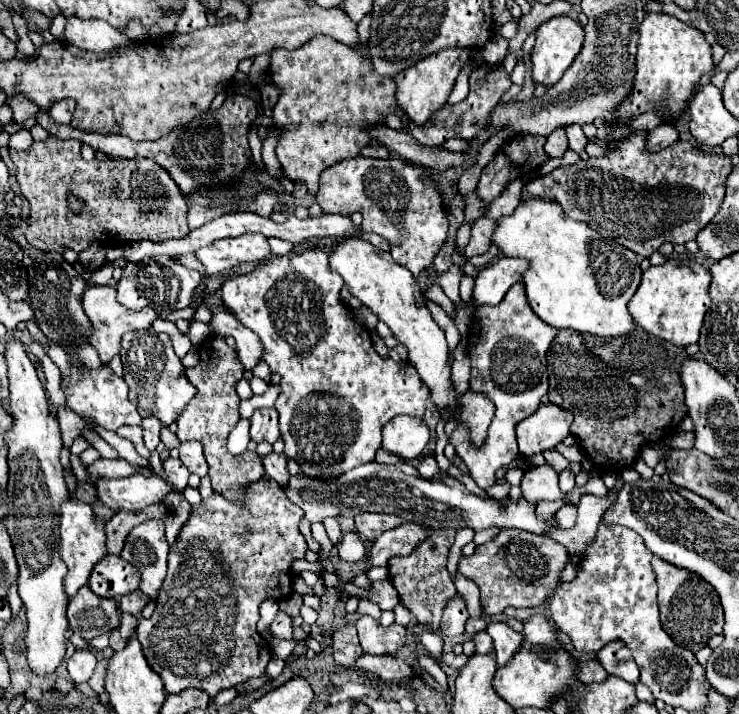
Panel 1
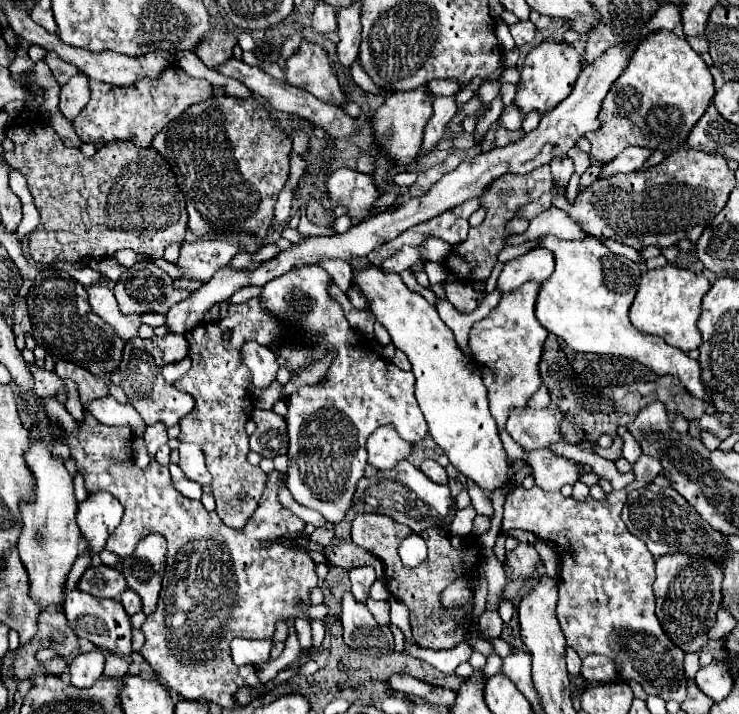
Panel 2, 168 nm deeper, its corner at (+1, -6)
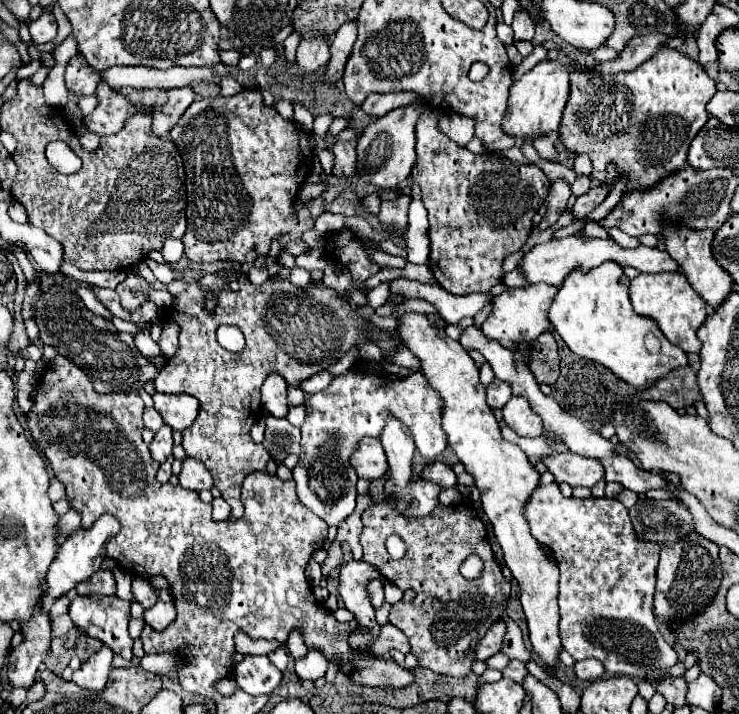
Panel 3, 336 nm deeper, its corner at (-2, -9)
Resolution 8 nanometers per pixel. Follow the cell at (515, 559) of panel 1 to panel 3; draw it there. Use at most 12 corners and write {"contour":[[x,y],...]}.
{"contour":[[494,623],[476,649],[478,661],[496,655],[504,645],[506,623]]}

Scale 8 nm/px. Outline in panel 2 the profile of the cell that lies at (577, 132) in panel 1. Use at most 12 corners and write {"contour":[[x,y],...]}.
{"contour":[[577,144],[567,152],[575,172],[583,174],[591,160]]}

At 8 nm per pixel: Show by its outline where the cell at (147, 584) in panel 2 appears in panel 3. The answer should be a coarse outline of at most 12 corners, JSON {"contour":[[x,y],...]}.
{"contour":[[158,591],[158,603],[144,611],[154,631],[164,631],[176,619],[174,599]]}

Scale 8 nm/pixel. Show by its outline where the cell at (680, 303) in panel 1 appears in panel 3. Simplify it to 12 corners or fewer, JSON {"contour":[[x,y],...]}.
{"contour":[[682,271],[630,281],[638,315],[670,343],[698,353],[706,303]]}

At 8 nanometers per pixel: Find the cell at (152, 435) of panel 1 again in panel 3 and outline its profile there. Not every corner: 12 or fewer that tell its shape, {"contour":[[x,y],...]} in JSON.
{"contour":[[168,425],[150,443],[152,459],[164,463],[172,453],[172,429]]}

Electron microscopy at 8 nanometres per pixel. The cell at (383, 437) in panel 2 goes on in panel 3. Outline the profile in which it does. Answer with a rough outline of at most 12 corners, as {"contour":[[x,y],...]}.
{"contour":[[364,437],[350,457],[360,479],[384,477],[386,453],[378,437]]}

